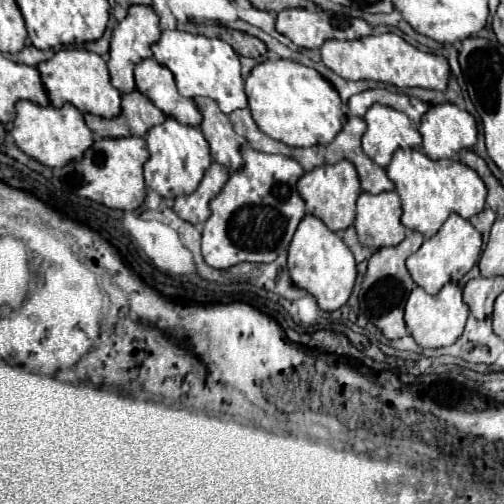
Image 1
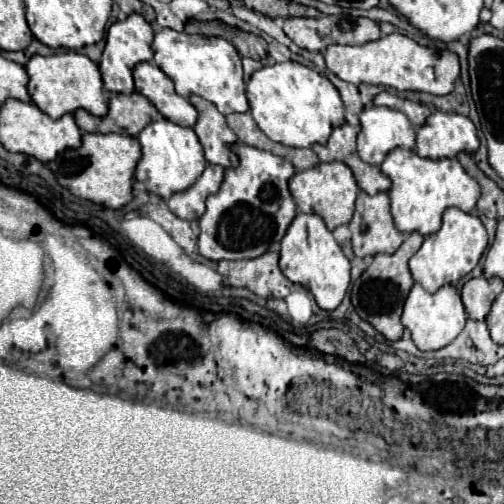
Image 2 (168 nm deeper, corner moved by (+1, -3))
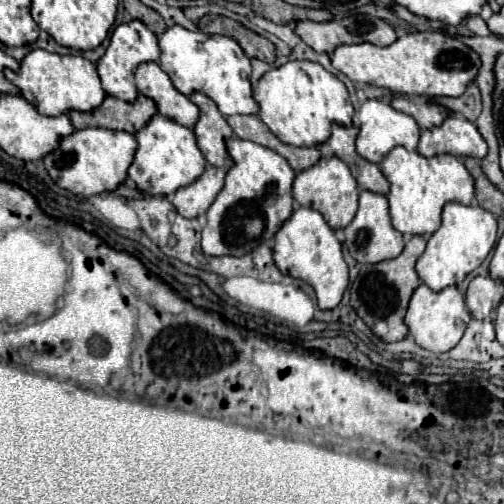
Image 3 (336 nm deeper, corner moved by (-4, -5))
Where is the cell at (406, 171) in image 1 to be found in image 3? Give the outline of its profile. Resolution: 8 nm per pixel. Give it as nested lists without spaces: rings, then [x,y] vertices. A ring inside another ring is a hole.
[[[397,146],[393,152],[389,152],[389,156],[385,156],[379,168],[391,182],[391,190],[387,194],[389,214],[395,230],[401,234],[431,236],[441,226],[441,210],[447,202],[459,202],[465,206],[473,204],[475,180],[469,170],[451,154],[425,158],[419,152]]]

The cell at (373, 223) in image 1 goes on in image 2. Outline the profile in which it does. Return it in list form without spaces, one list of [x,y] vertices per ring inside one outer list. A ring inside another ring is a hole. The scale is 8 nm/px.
[[[358,192],[354,218],[348,224],[352,232],[352,250],[358,258],[374,254],[392,254],[404,242],[404,234],[394,228],[390,198],[386,192],[374,196]]]

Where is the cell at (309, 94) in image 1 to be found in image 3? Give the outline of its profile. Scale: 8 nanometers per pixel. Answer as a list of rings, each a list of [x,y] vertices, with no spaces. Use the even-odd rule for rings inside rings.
[[[291,60],[265,72],[253,90],[253,98],[261,108],[259,118],[281,142],[291,146],[323,144],[331,136],[331,124],[349,126],[355,112],[345,84],[309,60]]]

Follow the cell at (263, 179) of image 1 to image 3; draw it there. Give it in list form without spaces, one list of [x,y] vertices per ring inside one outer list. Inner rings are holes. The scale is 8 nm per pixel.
[[[229,138],[227,150],[235,164],[227,172],[223,190],[205,214],[207,224],[203,228],[201,248],[207,256],[239,258],[253,252],[265,240],[271,240],[285,220],[289,220],[293,212],[291,184],[295,180],[295,172],[283,156],[249,140]]]

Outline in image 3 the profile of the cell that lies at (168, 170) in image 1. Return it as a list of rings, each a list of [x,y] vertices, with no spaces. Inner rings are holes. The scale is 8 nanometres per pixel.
[[[155,114],[145,128],[137,134],[137,152],[135,160],[129,166],[129,178],[147,194],[151,196],[169,196],[175,194],[179,188],[189,186],[207,166],[203,152],[197,148],[197,140],[191,128],[185,128],[161,114]]]

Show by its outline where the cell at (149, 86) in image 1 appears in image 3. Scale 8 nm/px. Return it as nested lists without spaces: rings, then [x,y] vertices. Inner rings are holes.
[[[145,62],[135,70],[135,84],[143,96],[157,104],[161,116],[181,126],[193,128],[199,116],[197,106],[187,96],[177,92],[169,76],[155,62]]]

